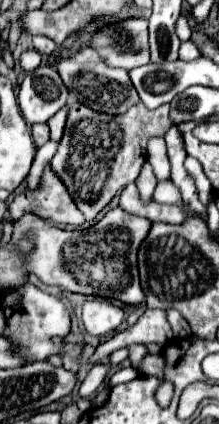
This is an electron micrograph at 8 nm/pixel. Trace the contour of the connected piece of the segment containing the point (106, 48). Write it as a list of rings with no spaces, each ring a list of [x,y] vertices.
[[[126,20],[116,26],[102,28],[94,34],[92,48],[106,60],[108,66],[132,70],[150,62],[148,22]]]

